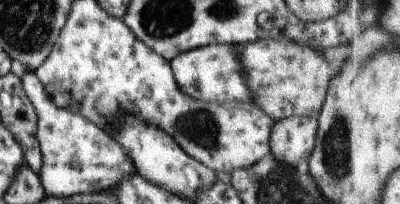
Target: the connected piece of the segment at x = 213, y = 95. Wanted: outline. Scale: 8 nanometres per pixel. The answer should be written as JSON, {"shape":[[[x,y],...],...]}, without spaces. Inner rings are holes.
{"shape":[[[209,44],[178,54],[170,62],[175,80],[183,94],[205,102],[253,102],[253,92],[247,86],[245,74],[241,70],[241,60],[237,56],[237,45]]]}

